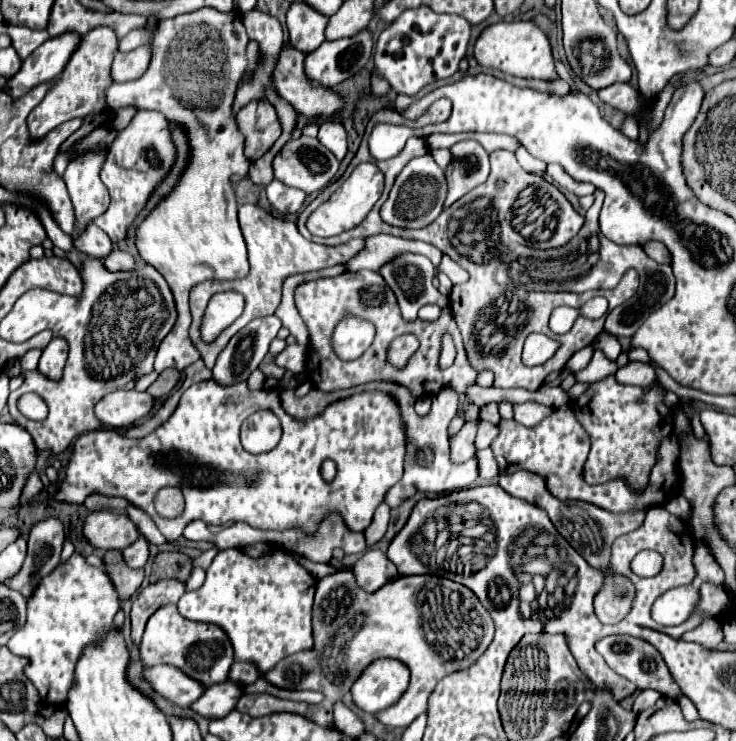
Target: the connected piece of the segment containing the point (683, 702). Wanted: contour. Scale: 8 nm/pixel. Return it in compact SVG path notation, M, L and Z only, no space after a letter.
M680 698L678 700L678 704L680 704L680 708L682 708L682 714L684 714L684 718L686 720L698 720L700 716L698 716L698 710L696 710L696 706L694 706L694 702L690 700L690 698Z

